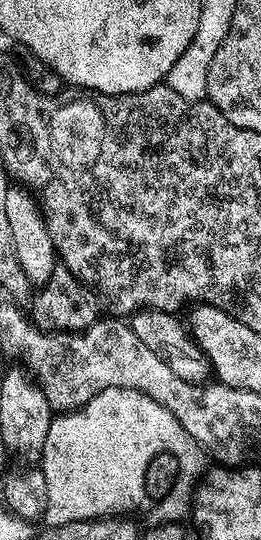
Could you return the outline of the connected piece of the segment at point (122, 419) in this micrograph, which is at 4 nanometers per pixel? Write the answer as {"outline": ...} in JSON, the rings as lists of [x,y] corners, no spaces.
{"outline":[[[108,388],[95,394],[91,402],[87,402],[77,411],[54,415],[39,461],[43,478],[47,478],[48,523],[103,520],[106,516],[124,517],[126,514],[133,514],[129,512],[135,511],[141,500],[146,499],[147,462],[151,462],[157,452],[176,449],[176,444],[186,440],[185,428],[164,405],[144,392],[131,388]]]}

